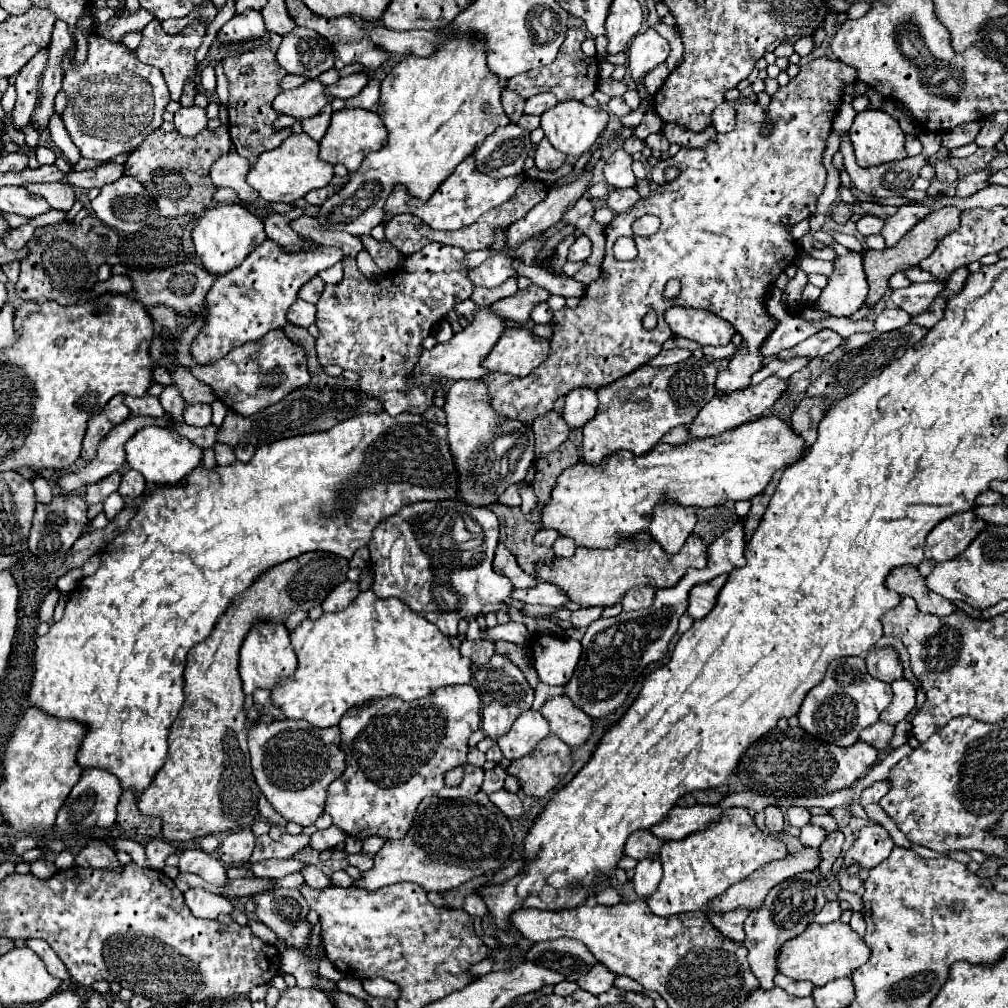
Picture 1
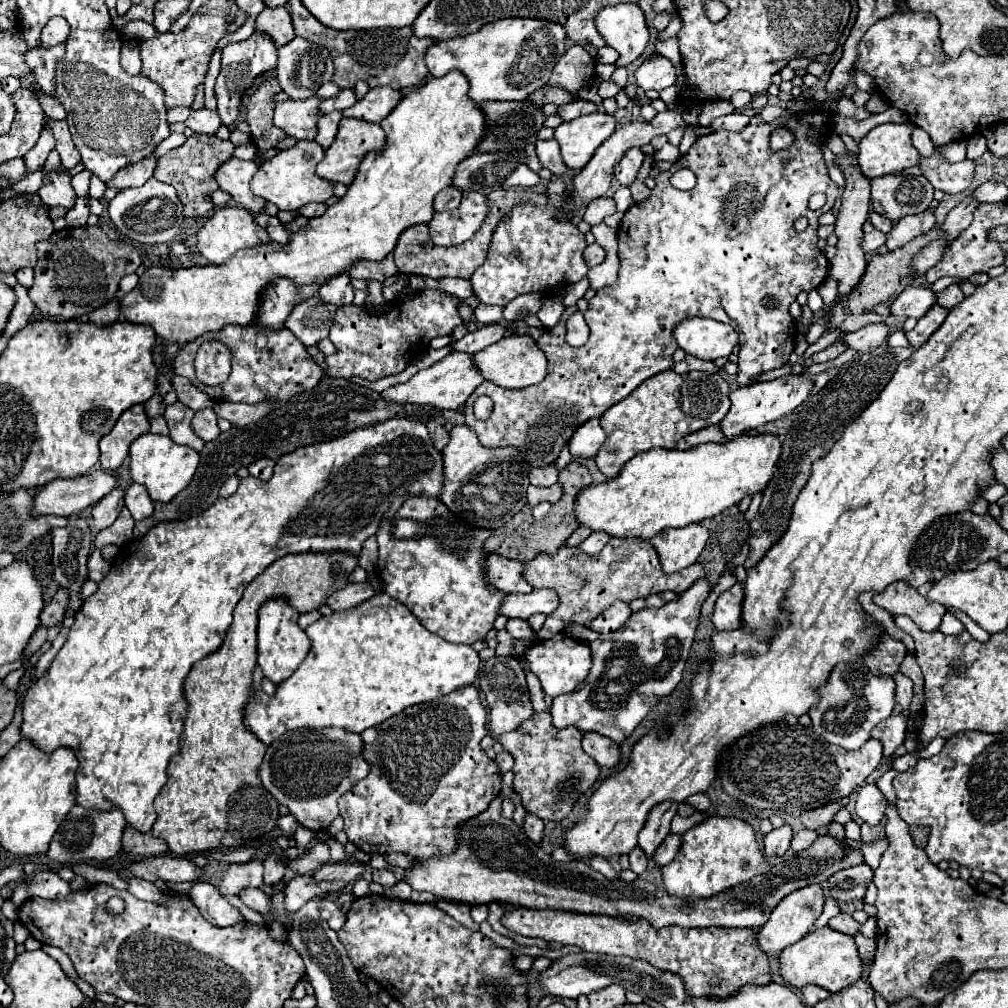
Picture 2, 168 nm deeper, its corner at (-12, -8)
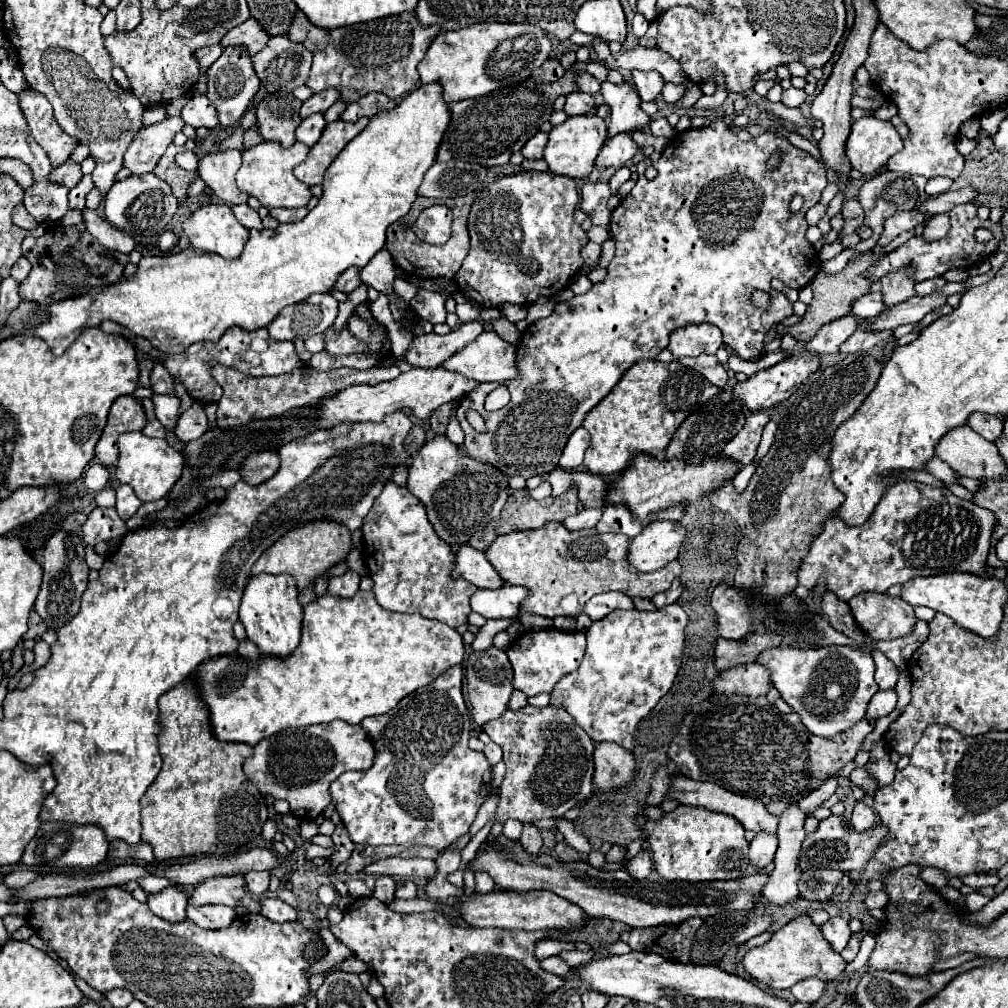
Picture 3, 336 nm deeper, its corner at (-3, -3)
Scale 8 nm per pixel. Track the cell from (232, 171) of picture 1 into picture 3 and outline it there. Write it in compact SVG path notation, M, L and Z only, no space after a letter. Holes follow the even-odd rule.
M239 150L209 152L199 160L199 176L229 206L247 202L247 194L235 184L235 172L241 166Z

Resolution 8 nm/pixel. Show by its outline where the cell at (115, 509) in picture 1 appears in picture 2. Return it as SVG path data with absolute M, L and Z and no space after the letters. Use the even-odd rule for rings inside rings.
M126 507L122 509L120 517L114 521L112 527L100 531L94 539L94 547L102 549L104 545L118 545L122 547L126 541L132 539L132 529L134 529L134 519L130 515L130 511L126 511Z

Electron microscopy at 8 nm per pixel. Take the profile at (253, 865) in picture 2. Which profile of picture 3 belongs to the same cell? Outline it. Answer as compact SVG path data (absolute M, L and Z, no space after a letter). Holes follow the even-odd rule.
M213 876L201 882L189 898L193 904L225 904L225 906L243 906L249 912L259 912L259 904L253 896L245 892L245 878L237 876Z

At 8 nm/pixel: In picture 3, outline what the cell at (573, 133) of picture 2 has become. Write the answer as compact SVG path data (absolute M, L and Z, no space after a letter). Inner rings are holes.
M569 116L565 122L557 124L549 132L549 142L545 146L545 162L553 174L569 176L569 178L585 178L591 174L595 158L607 138L607 126L603 118L593 116Z

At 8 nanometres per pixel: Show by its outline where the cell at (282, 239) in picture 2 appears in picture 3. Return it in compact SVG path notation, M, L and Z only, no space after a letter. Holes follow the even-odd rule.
M239 204L239 206L233 206L233 214L235 218L245 226L245 228L257 228L257 230L263 230L263 222L259 218L259 214L249 208L249 204Z

